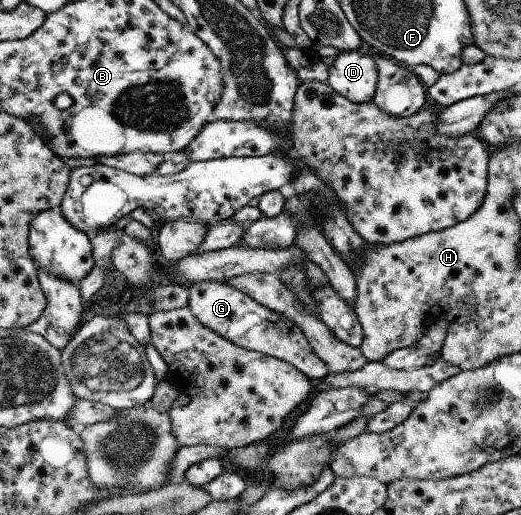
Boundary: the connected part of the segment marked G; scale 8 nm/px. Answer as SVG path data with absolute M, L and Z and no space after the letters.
M224 281L200 282L188 285L188 289L190 294L187 306L191 313L197 317L199 323L209 327L227 341L249 351L282 359L294 365L311 380L324 379L329 374L327 365L319 359L303 331L293 321L257 303L249 295L241 293L239 289L231 287Z

